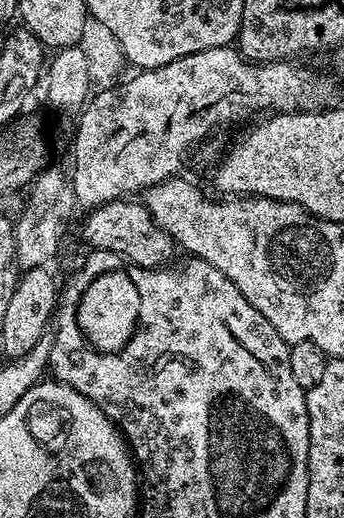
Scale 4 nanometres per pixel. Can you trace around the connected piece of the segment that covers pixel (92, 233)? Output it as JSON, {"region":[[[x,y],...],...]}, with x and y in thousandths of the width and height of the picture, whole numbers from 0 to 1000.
{"region":[[[387,380],[337,384],[305,392],[297,400],[273,400],[256,409],[247,423],[247,440],[235,454],[262,471],[262,479],[285,485],[320,485],[355,492],[372,508],[407,515],[465,519],[494,506],[509,486],[509,471],[483,446],[439,419],[419,390]]]}

